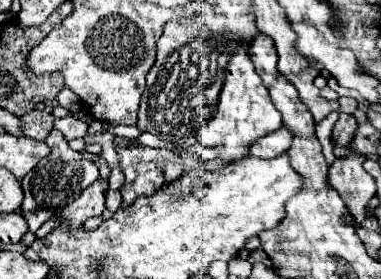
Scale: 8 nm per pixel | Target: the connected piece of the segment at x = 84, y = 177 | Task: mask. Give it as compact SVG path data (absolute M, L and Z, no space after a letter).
M58 130L50 132L50 136L46 138L46 146L50 148L50 154L34 170L30 170L28 176L22 178L22 190L24 193L22 212L40 210L40 208L50 208L50 210L58 208L60 210L60 208L64 208L68 204L68 200L78 198L82 194L82 190L86 186L90 186L100 176L96 164L84 160L82 154L74 152Z

